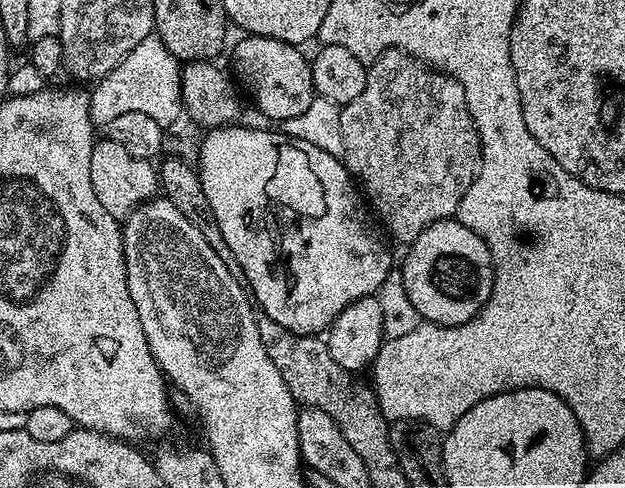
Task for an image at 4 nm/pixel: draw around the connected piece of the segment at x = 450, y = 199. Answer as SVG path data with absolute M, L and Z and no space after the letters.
M386 48L381 57L368 65L367 86L363 86L363 94L359 94L359 98L355 98L355 102L342 107L339 126L343 130L343 163L345 169L359 185L368 207L375 213L376 219L380 221L384 231L390 237L393 235L402 246L408 246L415 242L415 238L419 238L419 234L423 234L423 230L427 230L427 226L431 226L440 220L456 217L459 202L463 198L463 194L467 194L481 162L481 139L477 133L475 122L469 113L467 98L463 94L463 86L459 86L459 82L453 76L447 76L445 73L437 71L436 68L430 68L429 65L414 60L413 57L401 52L398 48Z

